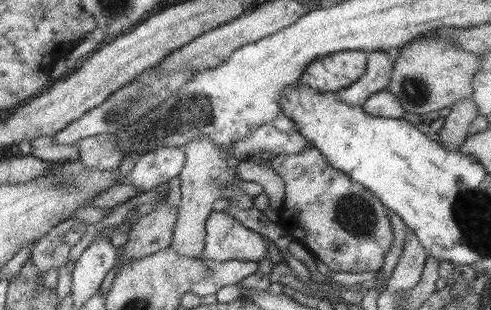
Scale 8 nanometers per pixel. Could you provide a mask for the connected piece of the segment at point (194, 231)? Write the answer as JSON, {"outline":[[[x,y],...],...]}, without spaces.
{"outline":[[[205,139],[189,141],[182,149],[184,152],[184,165],[177,175],[180,179],[180,203],[177,209],[177,220],[173,230],[170,247],[180,257],[200,260],[205,246],[205,221],[212,211],[213,202],[223,197],[226,187],[240,189],[249,196],[255,197],[263,193],[263,189],[254,182],[235,181],[229,175],[226,159],[220,147]]]}

